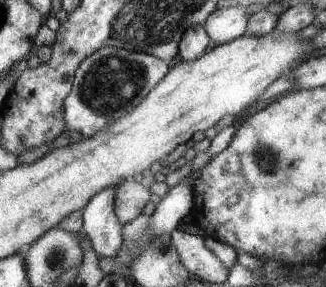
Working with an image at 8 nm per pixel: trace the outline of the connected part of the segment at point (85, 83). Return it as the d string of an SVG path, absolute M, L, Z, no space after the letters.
M104 47L95 54L83 61L76 73L75 85L67 101L64 102L64 119L66 119L67 130L58 136L52 144L50 144L49 152L62 150L66 146L72 146L75 143L76 136L82 136L81 139L96 138L96 134L100 132L108 132L108 126L112 126L114 122L118 122L120 118L130 114L132 110L136 110L156 86L167 78L170 72L168 62L159 59L147 53L127 51L118 47Z

